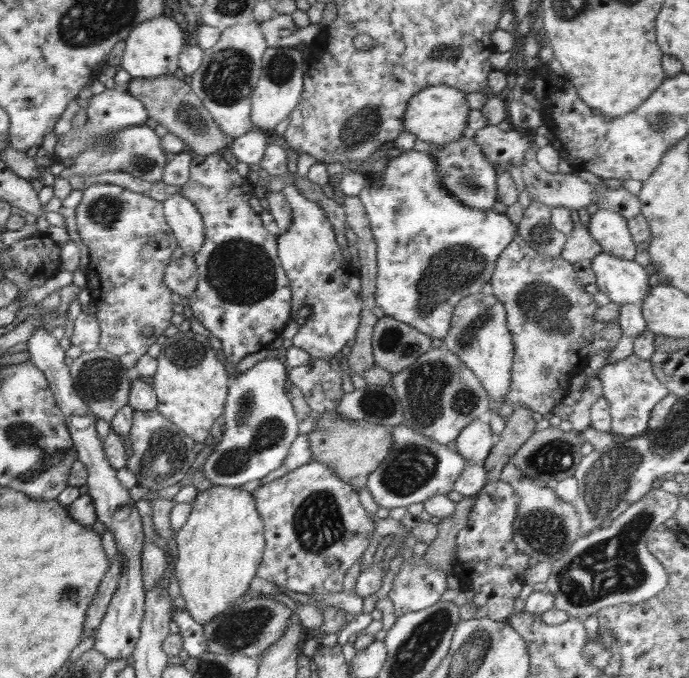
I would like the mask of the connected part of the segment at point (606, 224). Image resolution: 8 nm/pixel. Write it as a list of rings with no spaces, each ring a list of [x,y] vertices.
[[[598,209],[589,220],[589,233],[602,248],[602,253],[633,260],[637,248],[626,225],[627,218],[616,212]]]

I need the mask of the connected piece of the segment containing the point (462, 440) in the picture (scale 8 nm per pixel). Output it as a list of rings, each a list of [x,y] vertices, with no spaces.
[[[472,420],[456,438],[457,454],[466,458],[470,464],[482,464],[490,455],[498,440],[488,422]]]

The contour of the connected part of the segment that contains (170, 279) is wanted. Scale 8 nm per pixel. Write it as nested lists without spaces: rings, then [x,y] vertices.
[[[186,255],[171,260],[164,271],[166,286],[182,298],[189,297],[196,290],[198,276],[195,260]]]

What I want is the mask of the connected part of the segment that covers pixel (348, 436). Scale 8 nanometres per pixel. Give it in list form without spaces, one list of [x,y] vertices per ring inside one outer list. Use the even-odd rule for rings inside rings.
[[[336,410],[320,414],[315,430],[308,436],[313,461],[332,468],[338,478],[350,483],[358,492],[366,486],[370,474],[386,460],[394,445],[392,427],[362,420],[344,421]]]

